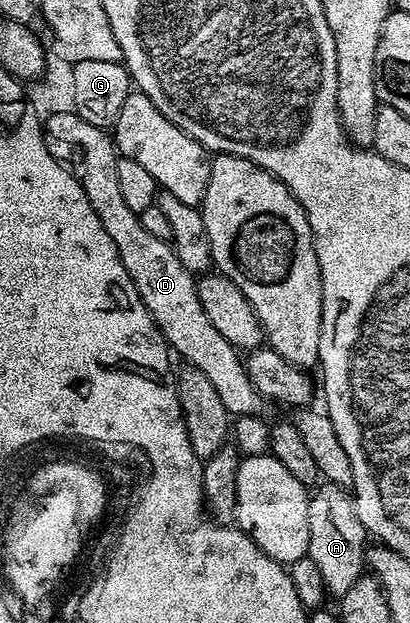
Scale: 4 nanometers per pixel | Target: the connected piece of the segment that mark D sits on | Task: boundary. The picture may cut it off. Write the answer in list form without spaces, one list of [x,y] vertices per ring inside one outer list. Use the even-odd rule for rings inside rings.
[[[74,111],[48,117],[45,133],[52,144],[61,143],[73,148],[75,157],[69,161],[70,166],[75,169],[81,167],[78,176],[81,187],[85,195],[89,195],[89,203],[93,203],[93,211],[97,211],[101,227],[105,227],[105,231],[109,231],[109,239],[117,243],[121,263],[125,263],[129,279],[133,279],[168,346],[176,354],[179,352],[186,364],[202,371],[209,383],[217,387],[217,395],[221,395],[221,403],[225,403],[228,414],[258,414],[261,398],[249,379],[244,358],[240,350],[231,345],[229,339],[225,339],[225,335],[213,327],[213,323],[209,323],[209,315],[205,315],[201,307],[196,278],[183,266],[181,259],[177,259],[171,242],[149,235],[149,231],[141,227],[139,214],[129,211],[129,206],[125,204],[117,180],[120,154],[115,148],[112,134],[101,127],[93,127],[93,123],[85,123],[85,119]]]

